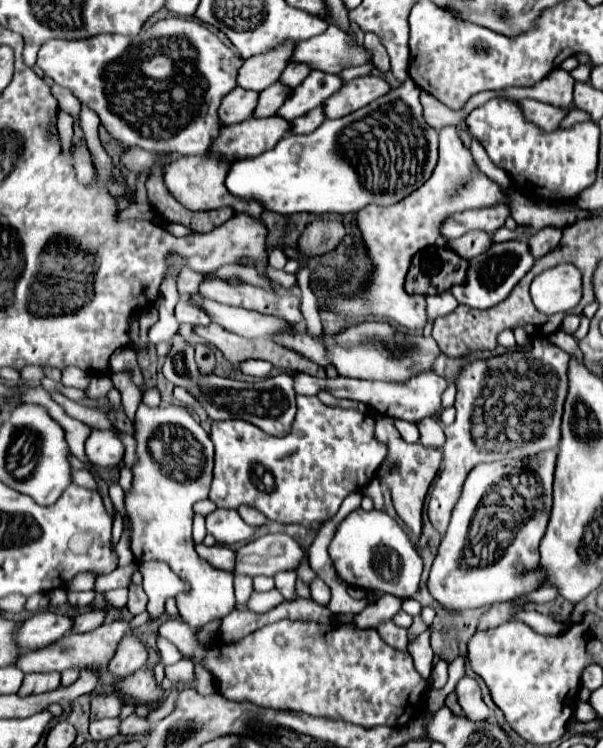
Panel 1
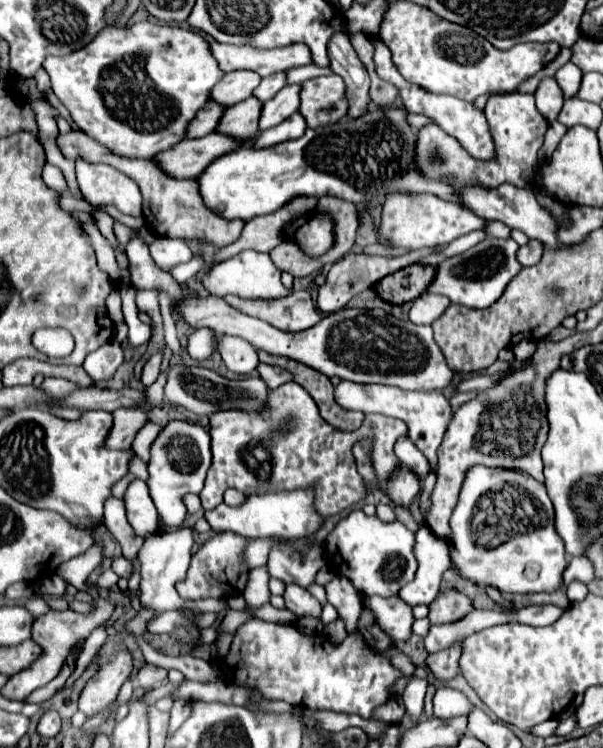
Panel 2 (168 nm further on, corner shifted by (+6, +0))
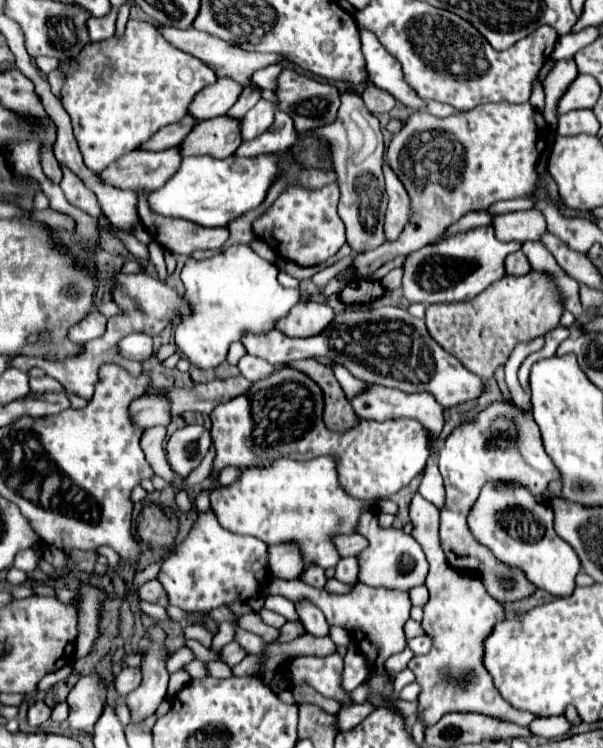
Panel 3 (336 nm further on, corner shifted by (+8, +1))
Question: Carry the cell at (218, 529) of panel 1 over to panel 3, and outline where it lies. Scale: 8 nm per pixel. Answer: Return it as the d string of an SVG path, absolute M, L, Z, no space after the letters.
M331 456L307 462L283 458L269 468L245 468L239 482L211 492L211 510L223 528L235 534L257 536L265 544L297 542L305 564L315 562L321 568L331 568L339 562L339 554L329 538L333 534L353 534L361 510L373 504L375 500L353 500L339 488Z

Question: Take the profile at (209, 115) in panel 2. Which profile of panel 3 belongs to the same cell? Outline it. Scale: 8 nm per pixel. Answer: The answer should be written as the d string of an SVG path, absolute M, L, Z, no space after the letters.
M187 114L183 120L179 120L177 124L169 124L165 128L161 128L149 142L145 142L141 148L145 150L165 150L165 148L173 148L179 146L181 140L185 140L187 132L193 130L193 126L197 124L197 118L193 114Z

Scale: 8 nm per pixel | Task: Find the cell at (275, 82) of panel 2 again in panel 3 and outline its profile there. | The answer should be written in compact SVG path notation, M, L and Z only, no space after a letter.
M247 86L247 88L241 92L239 100L233 104L233 108L229 110L229 116L243 118L243 116L257 104L259 98L261 98L261 90L255 88L255 86Z

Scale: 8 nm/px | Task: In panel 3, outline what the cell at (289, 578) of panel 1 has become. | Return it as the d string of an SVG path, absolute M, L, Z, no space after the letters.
M297 600L295 602L295 610L299 614L299 620L301 624L305 626L305 630L313 636L327 636L329 634L329 624L323 616L323 612L311 602L311 600Z

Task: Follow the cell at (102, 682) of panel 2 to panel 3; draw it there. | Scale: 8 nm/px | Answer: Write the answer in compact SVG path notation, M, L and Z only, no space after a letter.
M97 674L83 676L67 696L69 726L73 730L93 732L93 724L101 718L107 698L107 684Z

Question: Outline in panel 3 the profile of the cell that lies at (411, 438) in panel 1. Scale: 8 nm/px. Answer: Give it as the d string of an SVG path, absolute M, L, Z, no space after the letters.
M419 492L413 496L409 506L411 522L415 524L413 538L421 544L427 562L427 588L429 602L423 606L423 630L433 636L433 648L425 656L413 656L409 670L415 674L423 692L419 696L419 714L425 724L435 724L445 712L465 710L465 712L483 712L489 716L499 716L503 720L515 722L519 726L529 726L537 714L517 710L509 706L493 686L491 676L481 664L483 658L483 640L489 636L497 620L505 618L505 612L497 600L493 600L479 578L463 578L455 568L449 568L445 554L439 546L439 508L433 508Z

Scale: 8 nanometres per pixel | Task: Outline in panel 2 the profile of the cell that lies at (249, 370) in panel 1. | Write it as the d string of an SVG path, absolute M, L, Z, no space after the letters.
M219 337L219 353L227 365L229 371L235 371L239 375L249 375L255 371L255 365L259 363L257 351L251 343L243 341L241 337Z

